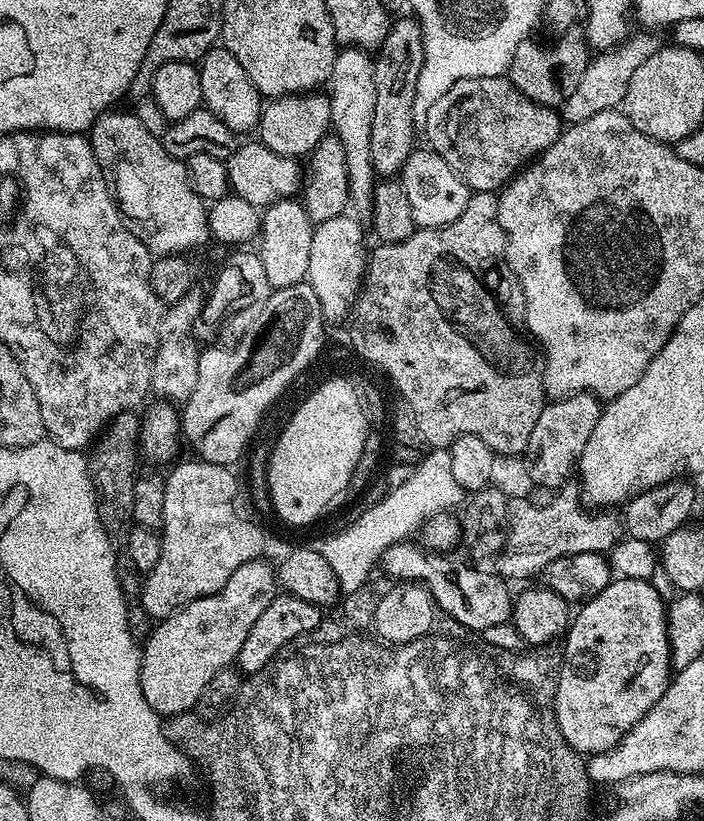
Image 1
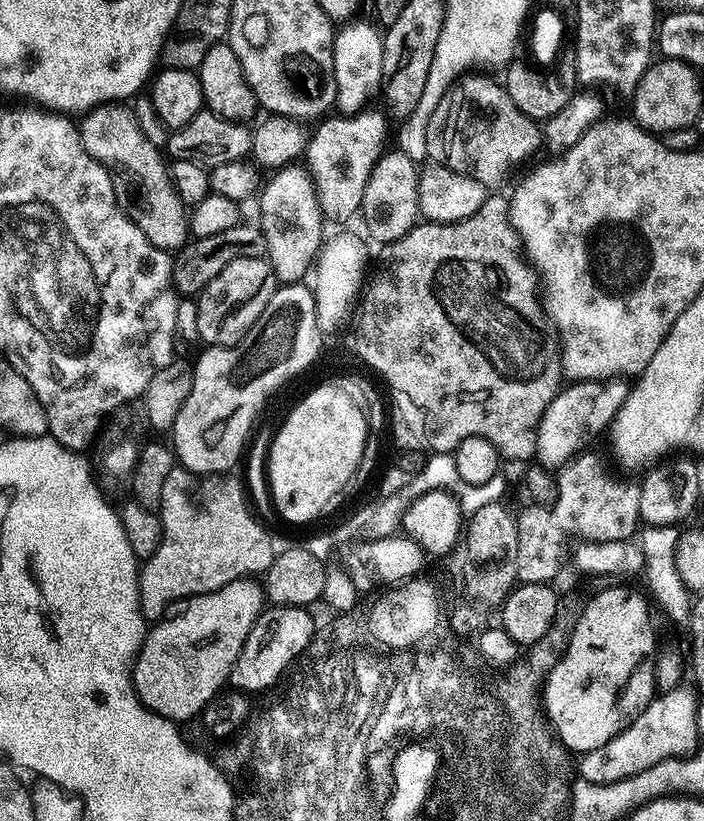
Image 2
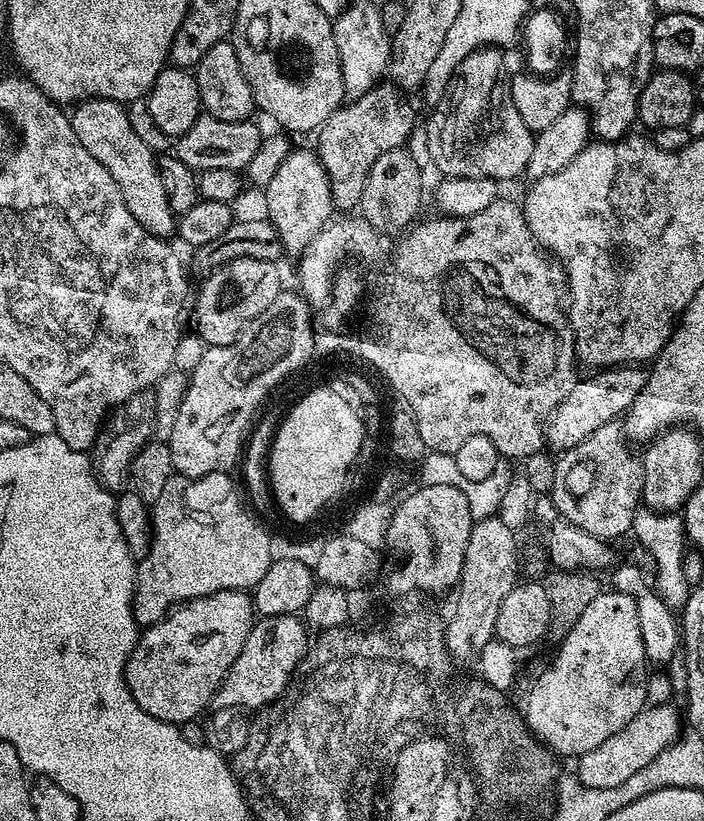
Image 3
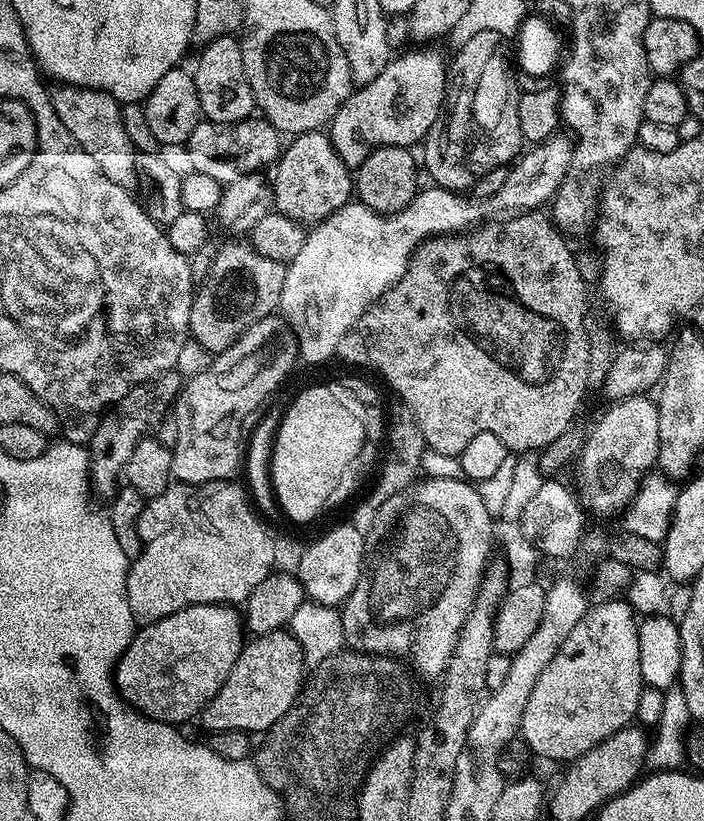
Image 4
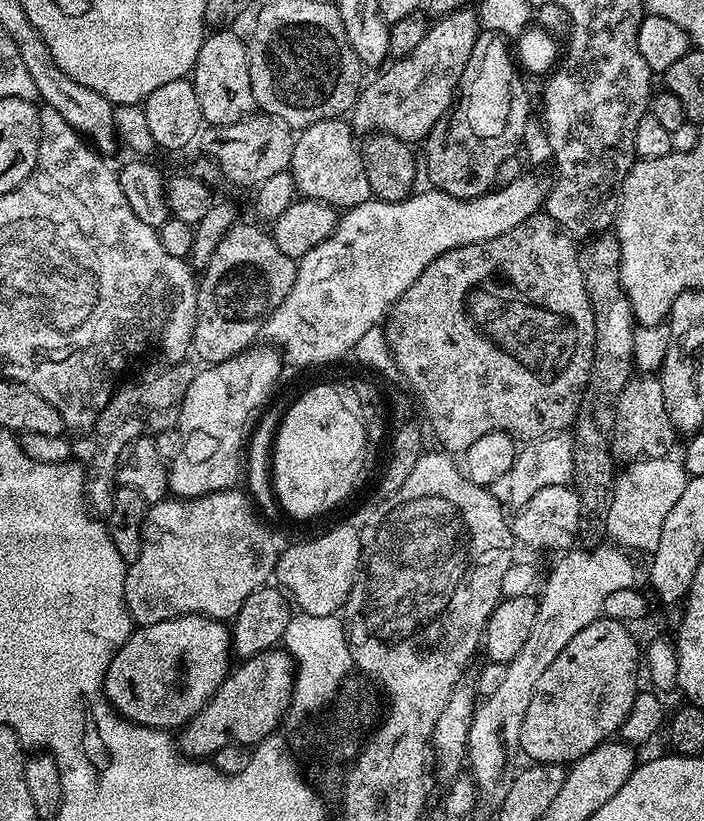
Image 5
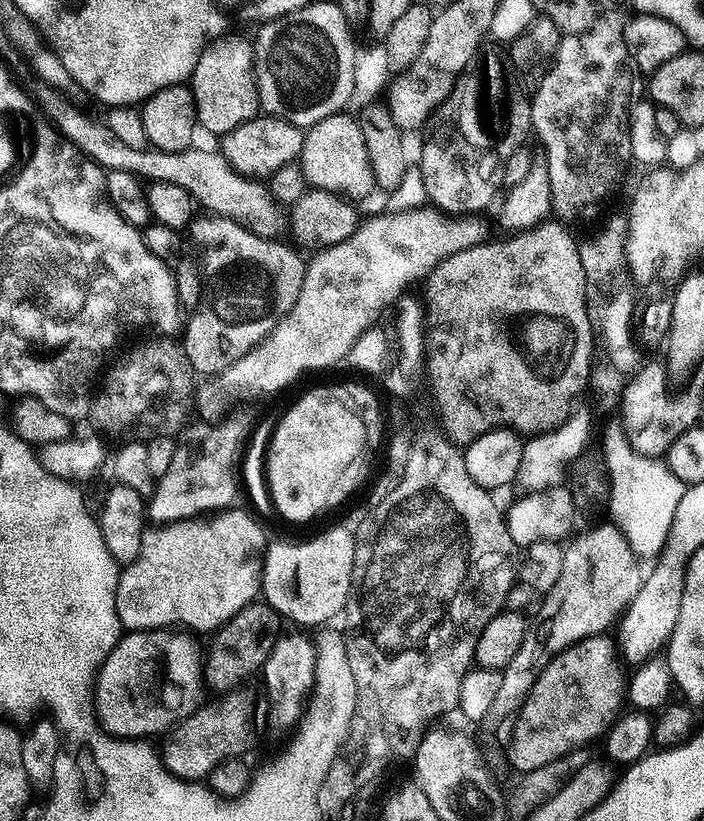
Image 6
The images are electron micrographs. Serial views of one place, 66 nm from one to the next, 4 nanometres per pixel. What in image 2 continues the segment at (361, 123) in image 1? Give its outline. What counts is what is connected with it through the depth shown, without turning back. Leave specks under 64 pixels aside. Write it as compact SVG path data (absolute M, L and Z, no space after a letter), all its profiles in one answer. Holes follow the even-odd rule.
M361 18L345 23L344 28L332 37L334 54L335 109L341 115L359 114L376 94L381 91L382 46L384 38L381 29L375 23L367 24Z

